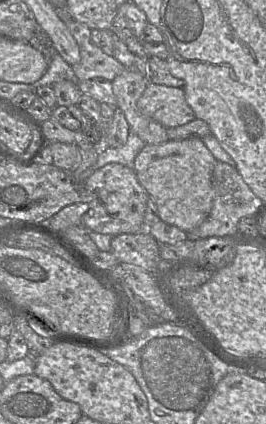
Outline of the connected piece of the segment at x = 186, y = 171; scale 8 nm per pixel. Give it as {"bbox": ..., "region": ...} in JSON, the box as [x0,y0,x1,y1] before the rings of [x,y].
{"bbox":[134,138,216,232],"region":[[[202,138],[168,140],[156,145],[146,144],[134,160],[134,170],[140,184],[154,200],[160,219],[189,232],[199,226],[212,209],[212,176],[216,162]]]}

